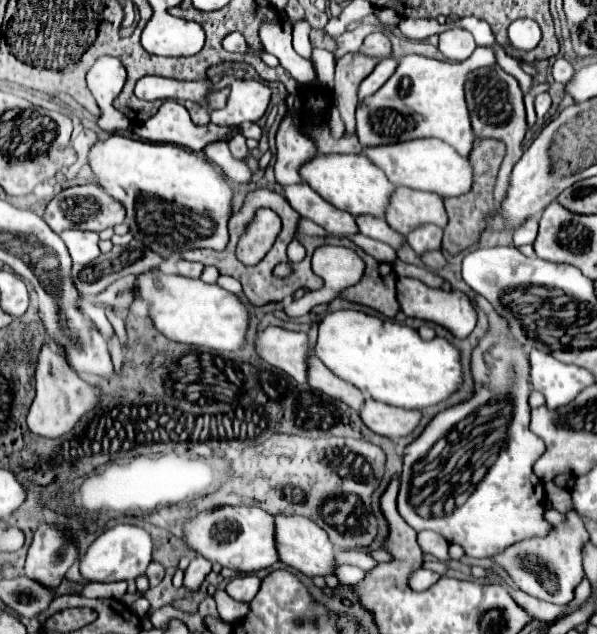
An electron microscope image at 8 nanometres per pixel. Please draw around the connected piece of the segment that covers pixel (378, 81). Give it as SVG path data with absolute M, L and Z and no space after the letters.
M382 58L378 62L378 66L374 68L374 72L360 84L360 92L358 92L358 100L364 100L366 96L374 94L380 86L384 86L384 82L396 72L398 60L396 58Z

